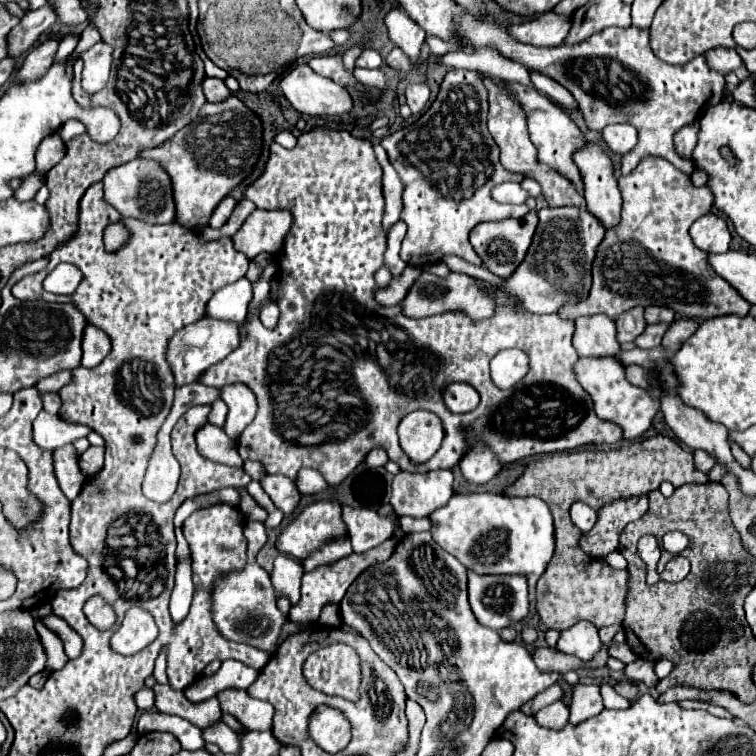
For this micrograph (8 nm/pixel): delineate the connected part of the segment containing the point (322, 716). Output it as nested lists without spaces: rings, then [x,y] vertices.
[[[318,706],[310,716],[308,734],[323,750],[336,753],[350,742],[350,724],[338,710]]]

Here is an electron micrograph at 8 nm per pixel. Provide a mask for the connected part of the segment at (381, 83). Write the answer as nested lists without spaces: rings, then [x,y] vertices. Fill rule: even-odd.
[[[354,68],[354,76],[358,76],[358,80],[364,84],[364,86],[368,86],[368,88],[372,88],[372,90],[376,90],[376,92],[386,92],[386,88],[388,88],[388,78],[386,78],[386,74],[384,74],[384,70],[364,70],[364,68]]]

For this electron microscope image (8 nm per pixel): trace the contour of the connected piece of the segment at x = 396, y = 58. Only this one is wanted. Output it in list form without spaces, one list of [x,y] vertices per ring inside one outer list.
[[[394,48],[394,50],[386,56],[386,66],[394,68],[394,70],[400,70],[400,72],[412,70],[412,64],[410,64],[408,56],[404,56],[404,52],[402,52],[400,48]]]

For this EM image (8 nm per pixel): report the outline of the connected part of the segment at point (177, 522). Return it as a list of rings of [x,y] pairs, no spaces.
[[[194,498],[194,500],[190,500],[190,502],[184,502],[184,504],[176,510],[176,516],[174,516],[174,526],[176,526],[176,528],[182,528],[184,520],[186,520],[192,512],[196,512],[198,508],[204,508],[204,502],[202,502],[202,500],[198,500],[198,498]]]

